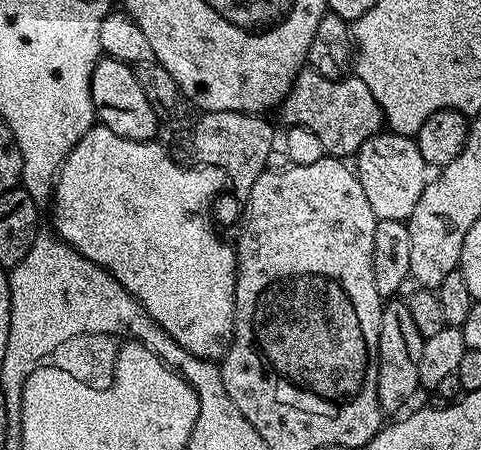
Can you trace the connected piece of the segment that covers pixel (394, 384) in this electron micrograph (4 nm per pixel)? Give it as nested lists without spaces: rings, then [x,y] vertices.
[[[393,298],[381,309],[379,322],[379,406],[382,413],[400,413],[405,403],[421,388],[419,358],[423,358],[425,337],[419,334],[408,303]]]

